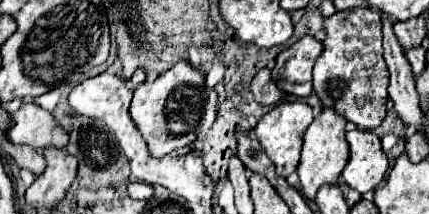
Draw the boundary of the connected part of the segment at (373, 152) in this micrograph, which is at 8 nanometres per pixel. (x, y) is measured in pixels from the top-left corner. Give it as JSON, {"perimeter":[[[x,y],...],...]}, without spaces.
{"perimeter":[[[353,129],[347,133],[347,143],[351,155],[341,175],[351,189],[367,193],[383,181],[389,161],[381,149],[379,137],[373,131]]]}

